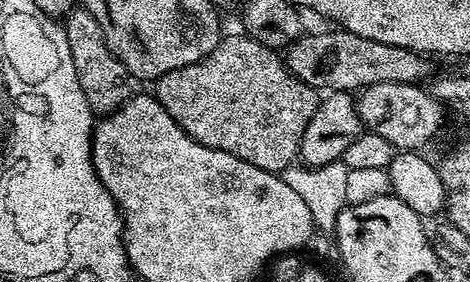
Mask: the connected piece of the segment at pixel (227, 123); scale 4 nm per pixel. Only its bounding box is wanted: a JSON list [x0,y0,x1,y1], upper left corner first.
[155,32,319,172]

